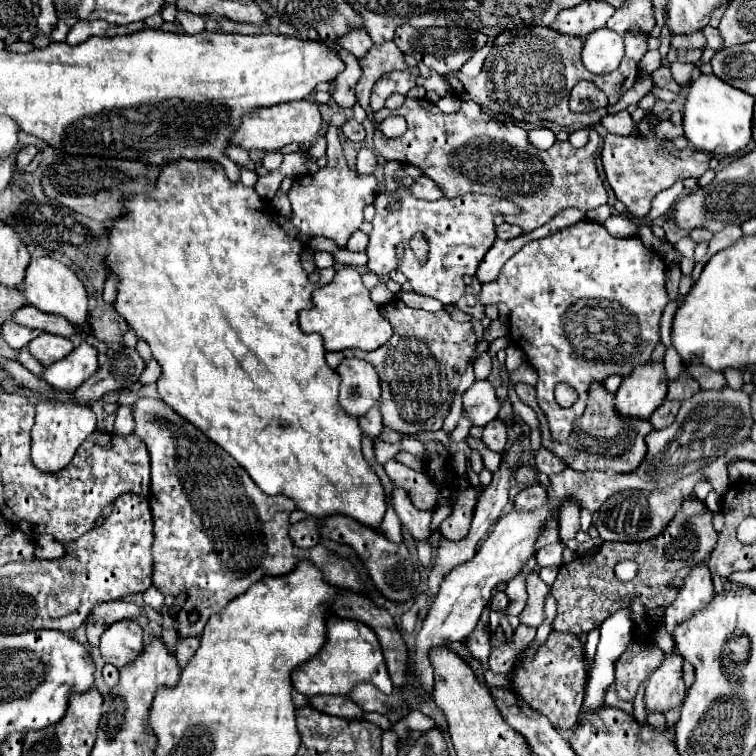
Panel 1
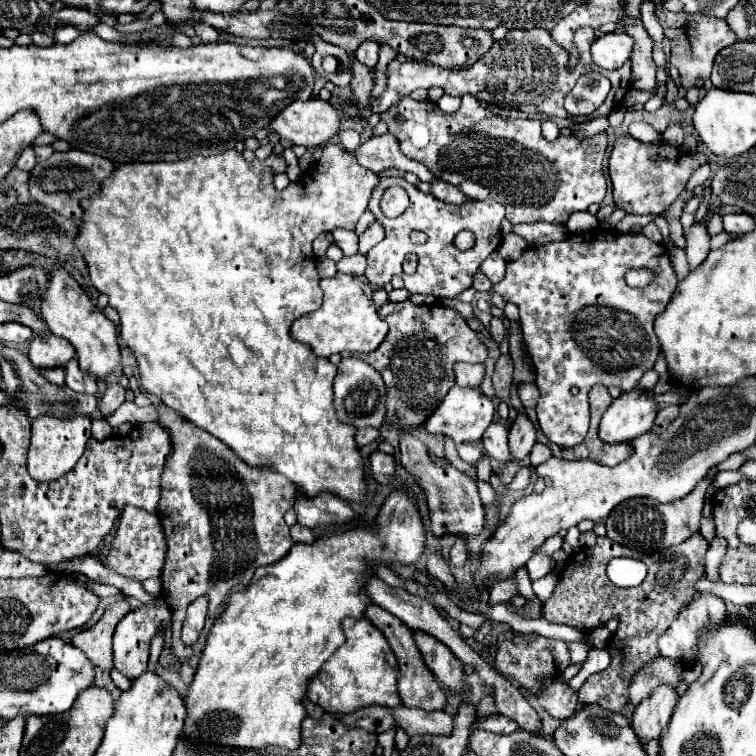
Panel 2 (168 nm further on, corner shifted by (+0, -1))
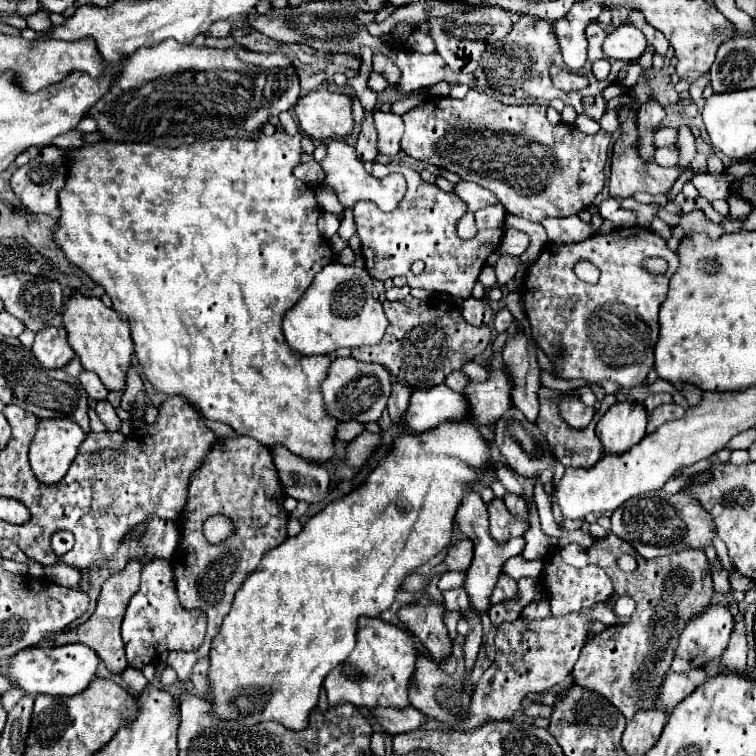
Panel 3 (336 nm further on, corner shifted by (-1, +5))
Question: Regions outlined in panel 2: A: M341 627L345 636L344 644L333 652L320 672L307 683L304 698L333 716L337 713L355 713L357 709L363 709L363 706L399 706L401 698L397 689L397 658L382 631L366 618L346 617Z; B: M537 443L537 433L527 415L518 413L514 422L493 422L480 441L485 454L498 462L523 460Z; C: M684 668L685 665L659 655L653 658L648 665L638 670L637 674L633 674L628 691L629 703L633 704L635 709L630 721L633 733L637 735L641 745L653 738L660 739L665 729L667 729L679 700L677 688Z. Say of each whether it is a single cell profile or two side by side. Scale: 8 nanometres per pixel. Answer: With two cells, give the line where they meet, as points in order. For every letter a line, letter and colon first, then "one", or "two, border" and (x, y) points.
A: one
B: two, border (509, 424), (507, 443), (511, 460)
C: two, border (676, 689), (670, 684), (662, 683), (635, 707)

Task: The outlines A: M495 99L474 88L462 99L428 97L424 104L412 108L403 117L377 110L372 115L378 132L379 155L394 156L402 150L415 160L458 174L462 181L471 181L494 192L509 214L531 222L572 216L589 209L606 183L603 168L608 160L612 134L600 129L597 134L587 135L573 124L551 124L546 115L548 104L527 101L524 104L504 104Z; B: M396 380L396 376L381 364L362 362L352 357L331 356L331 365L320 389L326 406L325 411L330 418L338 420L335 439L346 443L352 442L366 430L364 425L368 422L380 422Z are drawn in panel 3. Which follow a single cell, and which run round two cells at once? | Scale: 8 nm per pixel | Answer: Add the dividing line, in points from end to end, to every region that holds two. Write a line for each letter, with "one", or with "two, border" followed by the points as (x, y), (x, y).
A: two, border (403, 117), (403, 133), (399, 139), (400, 149)
B: two, border (338, 422), (354, 419), (363, 425)

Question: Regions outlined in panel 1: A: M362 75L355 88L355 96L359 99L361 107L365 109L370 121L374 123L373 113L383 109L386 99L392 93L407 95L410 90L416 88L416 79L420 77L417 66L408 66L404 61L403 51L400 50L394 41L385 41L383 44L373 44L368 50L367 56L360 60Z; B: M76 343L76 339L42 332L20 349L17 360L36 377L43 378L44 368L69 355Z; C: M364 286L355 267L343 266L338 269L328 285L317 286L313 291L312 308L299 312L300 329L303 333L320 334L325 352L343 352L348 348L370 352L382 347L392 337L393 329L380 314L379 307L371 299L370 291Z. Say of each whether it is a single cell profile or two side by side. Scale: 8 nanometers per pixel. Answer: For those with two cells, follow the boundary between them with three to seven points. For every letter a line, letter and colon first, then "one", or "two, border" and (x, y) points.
A: two, border (409, 66), (402, 69), (389, 70), (373, 85), (368, 105), (373, 112)
B: two, border (27, 346), (28, 351), (45, 366)
C: one

